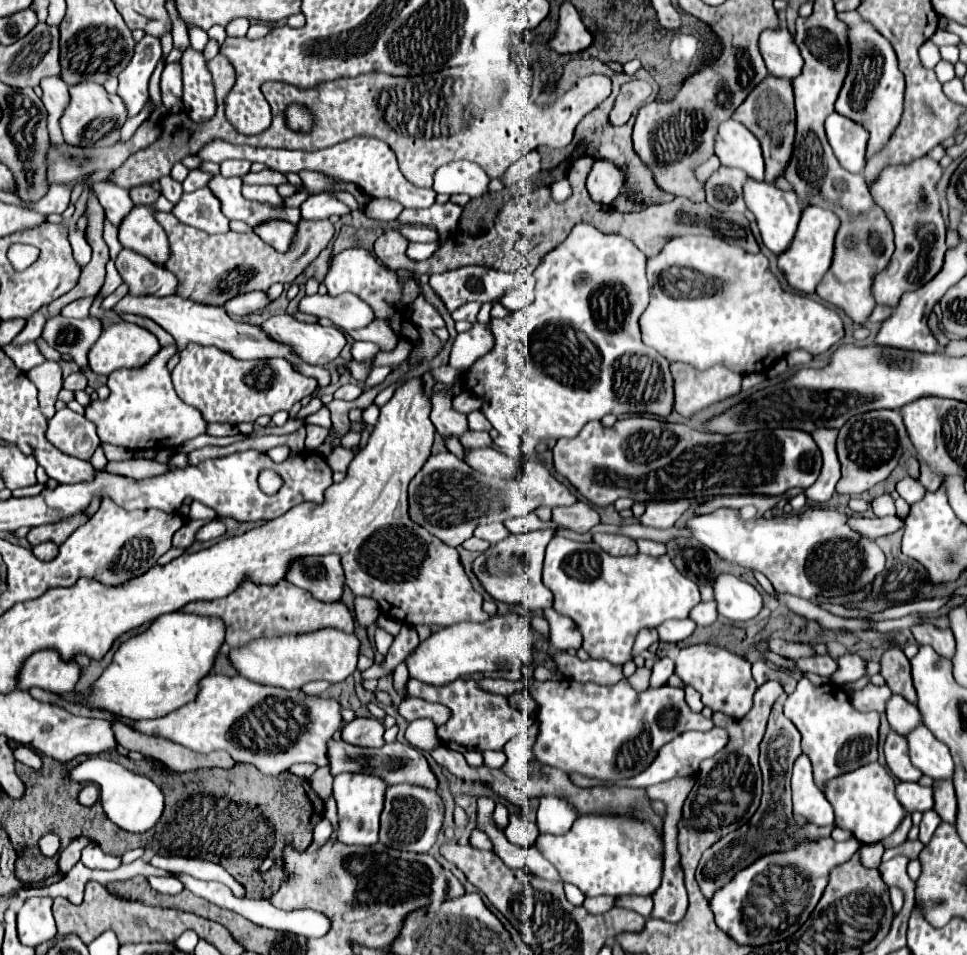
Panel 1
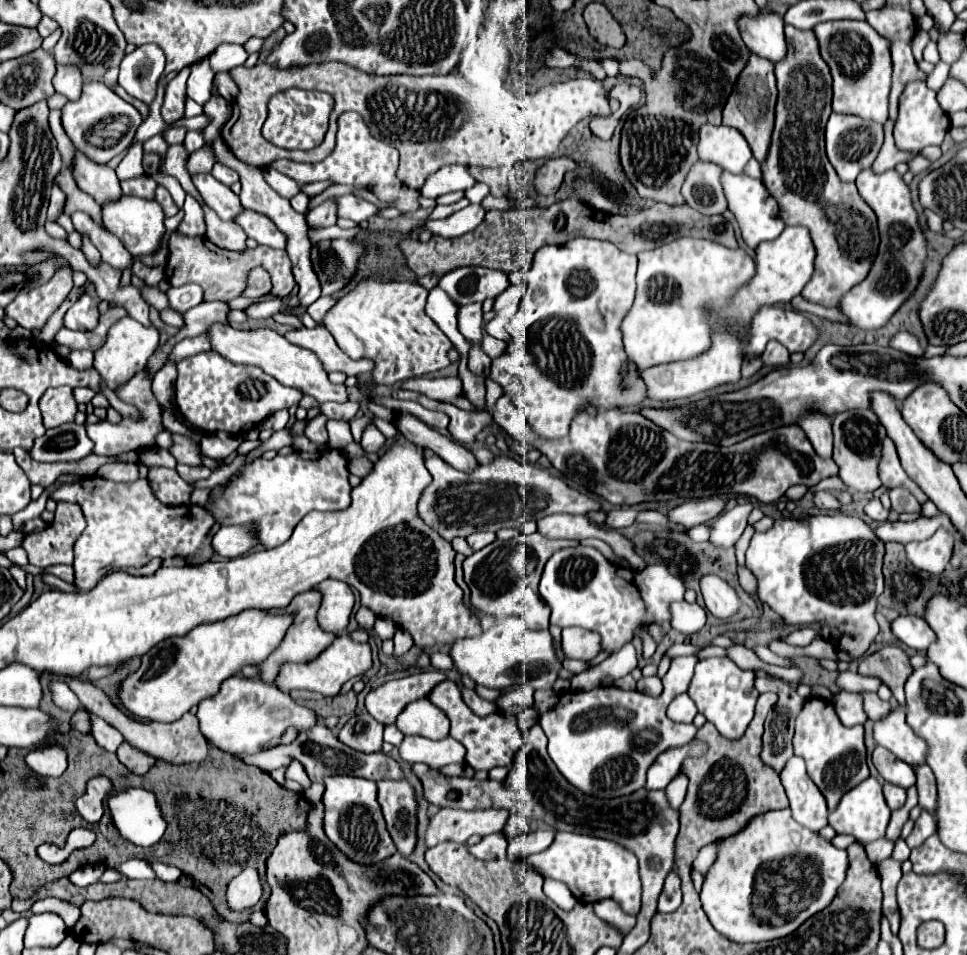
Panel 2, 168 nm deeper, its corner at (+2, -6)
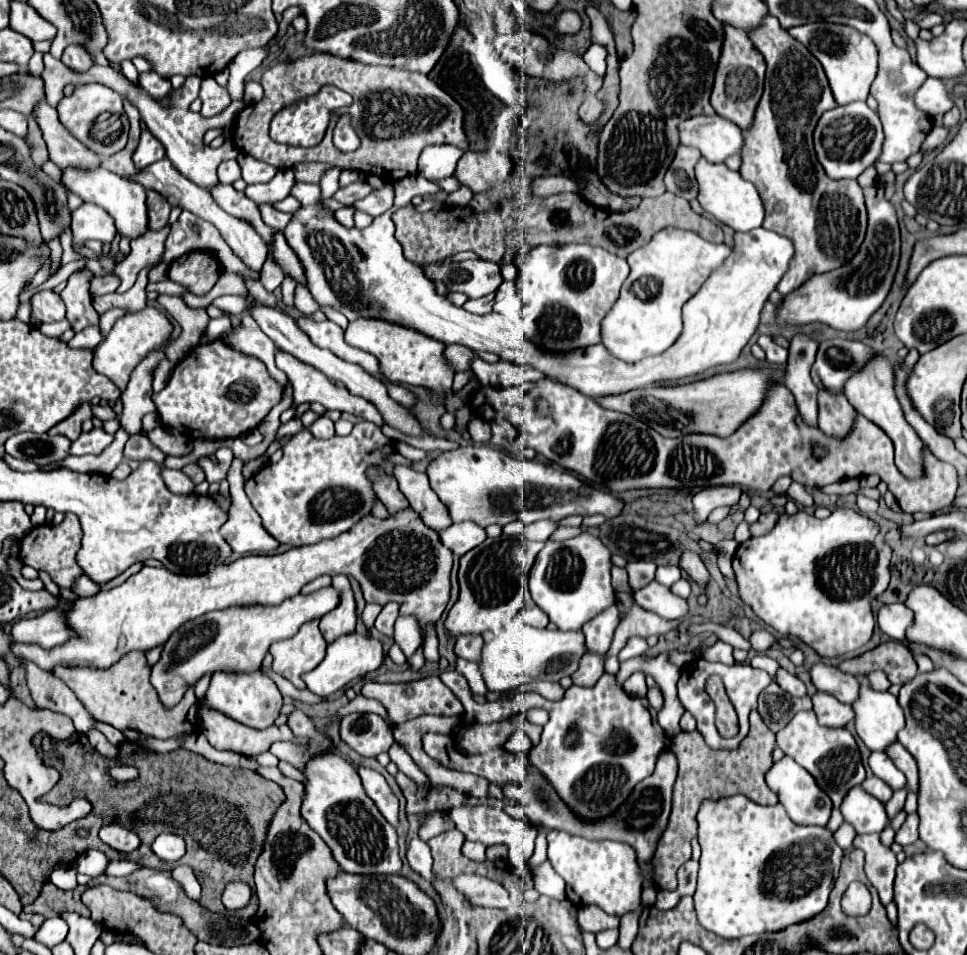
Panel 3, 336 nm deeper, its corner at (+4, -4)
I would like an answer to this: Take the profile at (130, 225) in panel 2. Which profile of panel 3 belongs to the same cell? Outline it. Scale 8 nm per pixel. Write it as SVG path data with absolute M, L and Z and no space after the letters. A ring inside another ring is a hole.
M66 167L62 169L62 185L82 197L82 201L94 203L98 207L102 207L104 211L108 211L114 221L116 221L116 229L130 239L136 239L138 235L142 235L148 229L148 215L146 215L146 189L140 183L132 183L128 179L122 179L120 175L114 175L112 171L104 169L104 167L96 167L96 169L78 169L78 167Z

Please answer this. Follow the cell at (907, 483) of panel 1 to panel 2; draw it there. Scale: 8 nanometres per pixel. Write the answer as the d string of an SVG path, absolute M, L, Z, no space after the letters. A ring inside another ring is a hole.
M896 487L890 489L890 499L892 499L892 509L896 513L920 513L922 505L918 503L918 499L904 487Z

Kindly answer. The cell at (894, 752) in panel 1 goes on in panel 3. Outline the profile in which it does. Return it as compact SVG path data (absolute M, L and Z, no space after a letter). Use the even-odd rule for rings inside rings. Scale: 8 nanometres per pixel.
M874 751L874 753L870 755L870 761L868 761L868 763L870 763L872 773L874 773L876 777L880 777L882 781L890 783L890 787L894 787L894 789L904 789L904 787L906 787L906 777L904 777L904 773L902 773L900 769L896 769L896 765L888 759L886 753Z

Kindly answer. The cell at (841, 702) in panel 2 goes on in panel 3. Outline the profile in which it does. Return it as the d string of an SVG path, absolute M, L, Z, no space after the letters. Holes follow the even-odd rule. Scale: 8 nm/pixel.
M814 693L812 703L814 713L818 715L818 723L826 727L846 727L846 723L854 719L854 709L846 703L840 703L836 697L828 693Z

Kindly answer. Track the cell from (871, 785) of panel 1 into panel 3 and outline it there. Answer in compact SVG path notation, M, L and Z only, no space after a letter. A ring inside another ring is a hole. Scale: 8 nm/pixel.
M860 785L850 789L840 809L844 821L850 823L856 829L856 833L880 833L888 825L884 803L868 795Z

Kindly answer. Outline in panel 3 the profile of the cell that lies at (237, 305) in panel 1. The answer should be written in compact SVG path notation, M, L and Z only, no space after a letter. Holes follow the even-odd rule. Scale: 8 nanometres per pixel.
M164 349L150 353L130 375L126 391L122 393L122 415L120 427L128 435L136 435L142 431L142 417L146 413L154 413L156 407L152 403L152 369L164 359Z

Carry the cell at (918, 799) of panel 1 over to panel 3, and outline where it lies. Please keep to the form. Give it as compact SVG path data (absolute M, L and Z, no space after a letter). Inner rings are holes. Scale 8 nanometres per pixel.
M866 777L864 783L862 783L862 789L882 803L886 803L892 797L892 789L878 777Z

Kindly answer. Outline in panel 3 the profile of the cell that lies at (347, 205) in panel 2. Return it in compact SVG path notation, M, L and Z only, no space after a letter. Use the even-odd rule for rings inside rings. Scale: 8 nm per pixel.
M384 183L382 189L372 191L368 197L360 199L358 203L354 203L354 209L356 209L356 211L366 211L366 213L370 213L372 217L378 217L378 215L382 215L384 211L392 209L392 205L394 205L394 185Z

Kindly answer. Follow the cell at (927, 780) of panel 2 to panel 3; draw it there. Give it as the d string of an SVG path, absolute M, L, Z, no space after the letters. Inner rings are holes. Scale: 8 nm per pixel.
M892 743L890 747L886 747L886 751L884 751L892 761L894 761L894 765L906 775L906 779L908 779L908 789L910 791L918 791L918 767L916 767L916 761L914 761L914 757L900 745L900 743Z

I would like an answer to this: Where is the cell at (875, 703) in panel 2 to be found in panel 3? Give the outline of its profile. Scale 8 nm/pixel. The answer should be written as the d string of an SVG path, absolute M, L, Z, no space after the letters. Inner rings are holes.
M814 663L810 667L810 681L818 691L826 691L842 703L852 703L858 697L858 679L838 671L838 667Z

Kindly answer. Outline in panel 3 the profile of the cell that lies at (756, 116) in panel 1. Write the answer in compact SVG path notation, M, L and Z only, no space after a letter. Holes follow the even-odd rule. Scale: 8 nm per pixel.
M724 25L724 43L722 43L722 55L718 59L718 71L714 75L714 87L710 103L714 111L736 123L740 129L748 129L754 117L754 109L760 101L762 87L764 87L764 57L756 51L752 41L746 37L746 31L738 31L736 27Z

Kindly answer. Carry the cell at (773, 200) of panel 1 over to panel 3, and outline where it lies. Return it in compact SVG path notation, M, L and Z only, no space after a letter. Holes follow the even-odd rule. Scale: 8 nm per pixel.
M700 157L694 167L694 173L696 173L696 181L698 181L700 207L706 213L710 213L716 221L732 227L734 231L750 231L750 229L756 229L762 225L764 207L762 207L760 195L750 181L740 177L738 171L732 171L722 163L710 163Z

